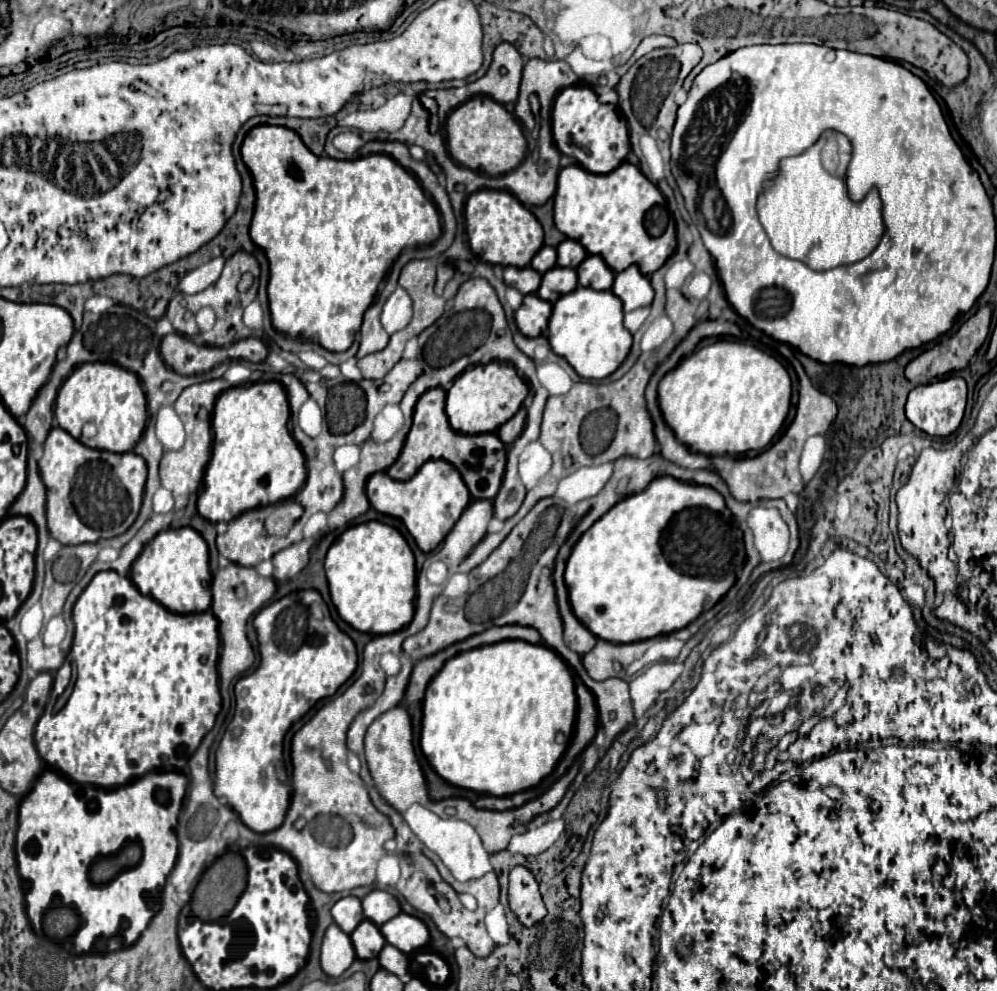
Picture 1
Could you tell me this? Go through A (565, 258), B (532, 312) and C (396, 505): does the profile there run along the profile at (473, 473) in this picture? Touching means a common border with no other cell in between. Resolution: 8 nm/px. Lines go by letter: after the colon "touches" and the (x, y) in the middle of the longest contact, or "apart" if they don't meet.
A: apart
B: apart
C: touches (434, 459)

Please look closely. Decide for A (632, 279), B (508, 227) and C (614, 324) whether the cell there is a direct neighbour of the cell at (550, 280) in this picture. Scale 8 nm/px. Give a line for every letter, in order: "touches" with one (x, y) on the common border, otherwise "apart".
A: apart
B: apart
C: touches (565, 294)

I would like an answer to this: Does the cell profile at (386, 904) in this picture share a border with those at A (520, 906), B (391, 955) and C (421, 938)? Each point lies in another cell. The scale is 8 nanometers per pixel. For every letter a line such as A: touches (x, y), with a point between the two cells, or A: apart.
A: apart
B: apart
C: touches (389, 919)

